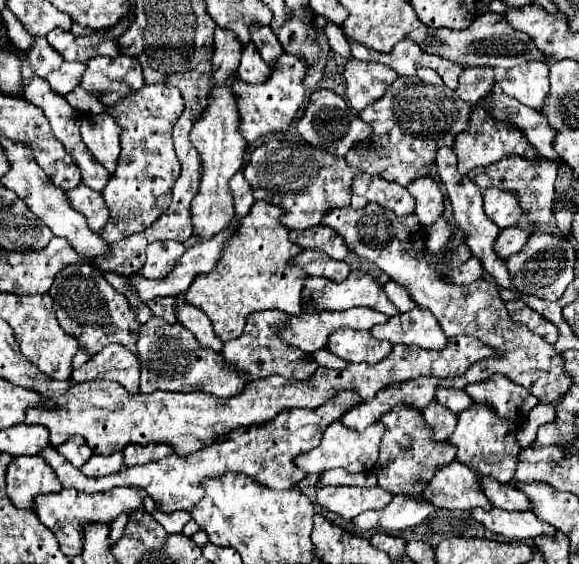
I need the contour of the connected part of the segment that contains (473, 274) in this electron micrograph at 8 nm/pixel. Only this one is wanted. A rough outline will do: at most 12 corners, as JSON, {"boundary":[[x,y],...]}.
{"boundary":[[471,257],[459,269],[443,269],[439,275],[457,285],[483,277],[483,265]]}

